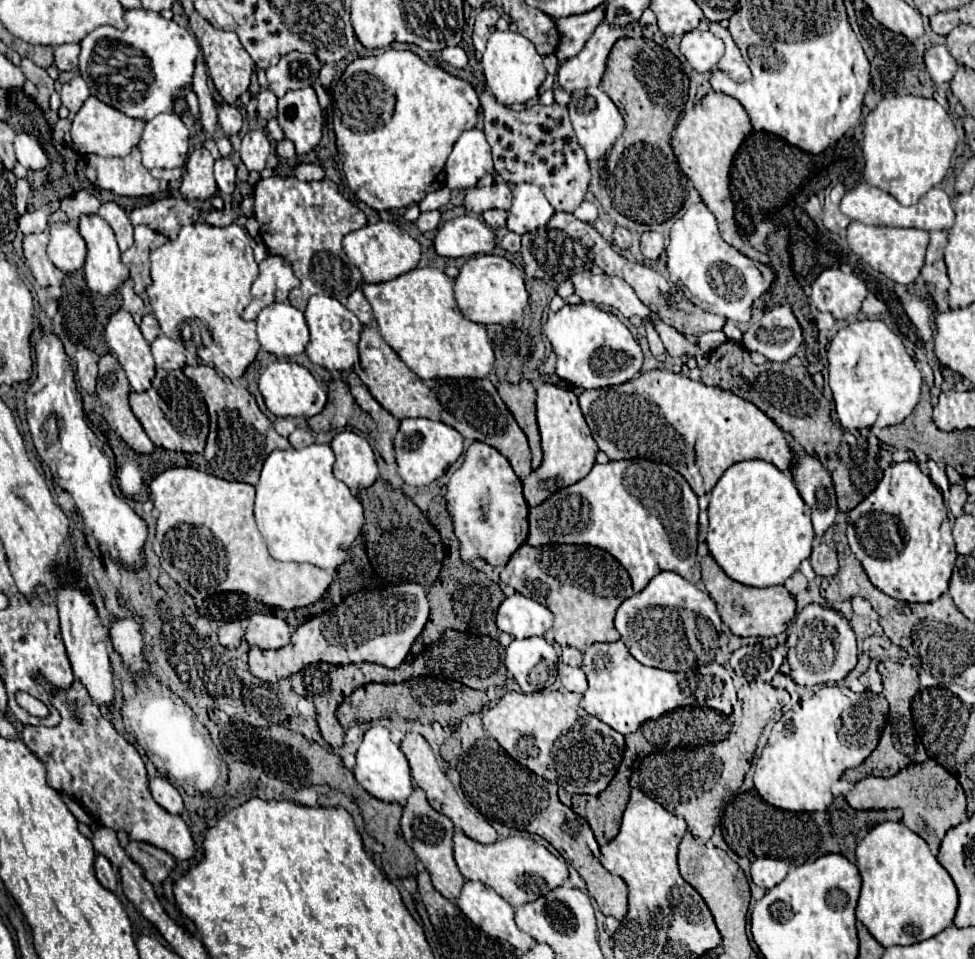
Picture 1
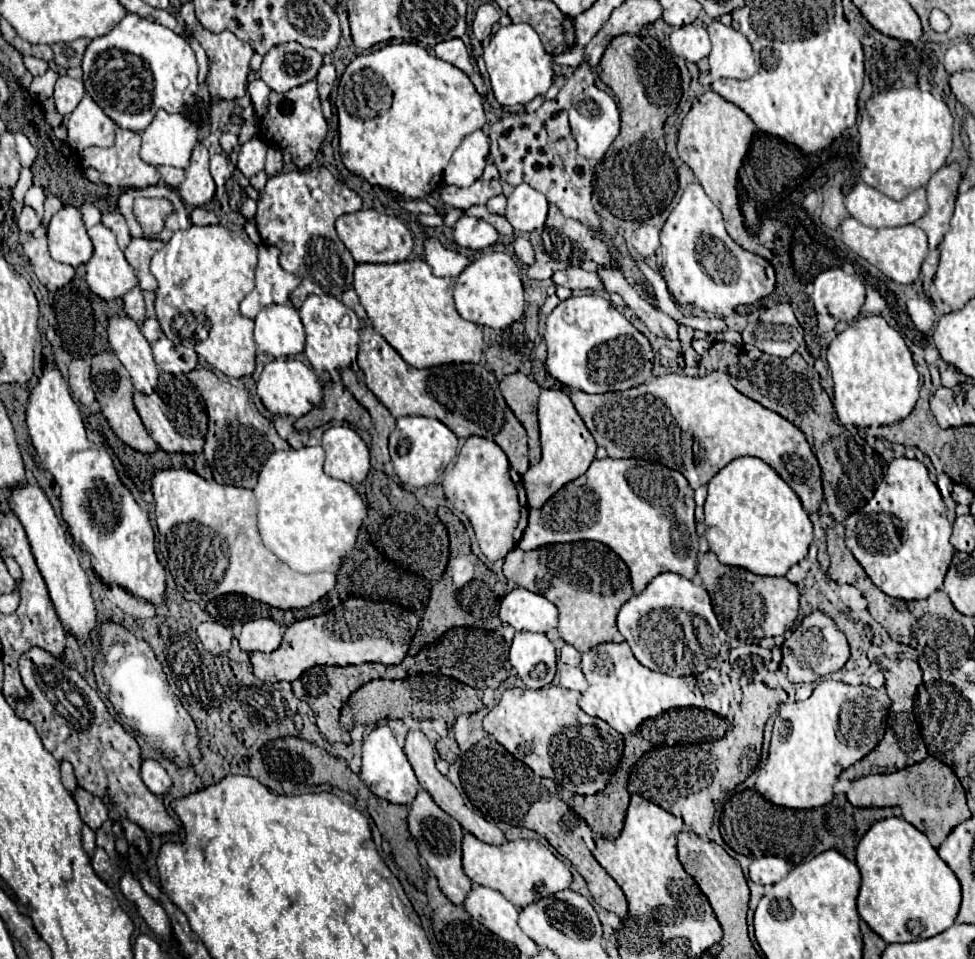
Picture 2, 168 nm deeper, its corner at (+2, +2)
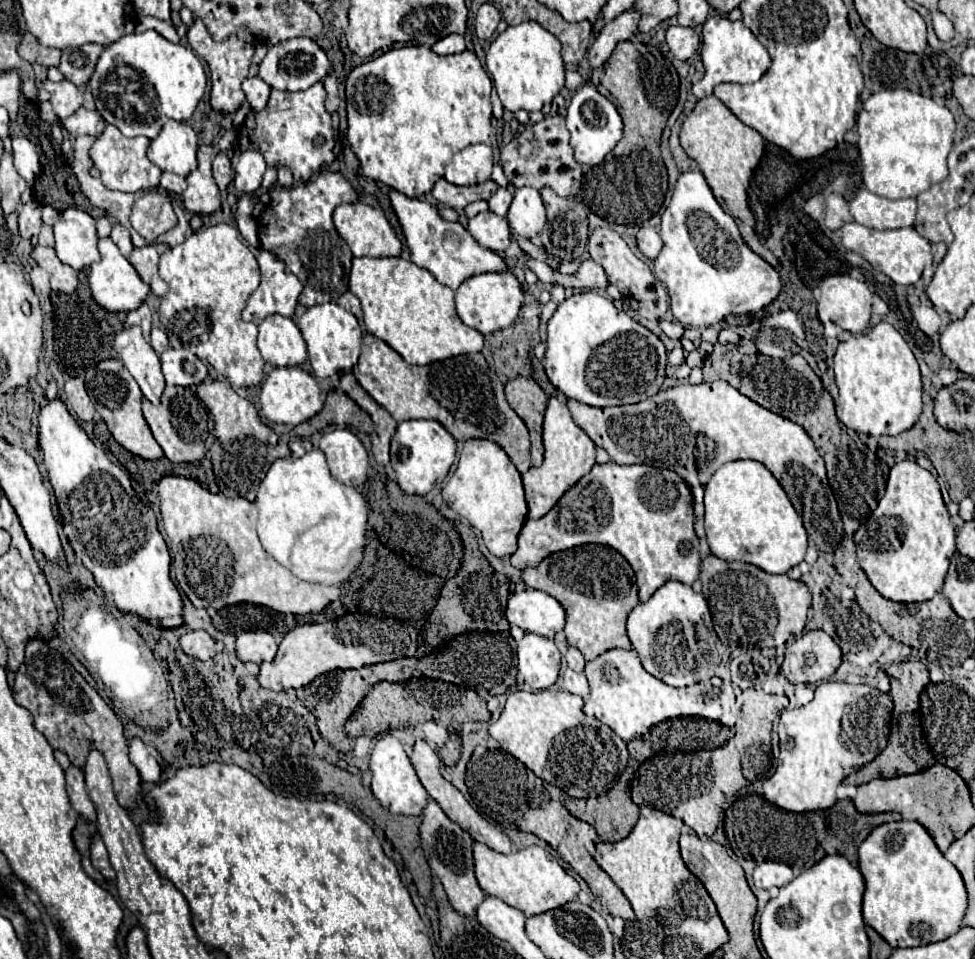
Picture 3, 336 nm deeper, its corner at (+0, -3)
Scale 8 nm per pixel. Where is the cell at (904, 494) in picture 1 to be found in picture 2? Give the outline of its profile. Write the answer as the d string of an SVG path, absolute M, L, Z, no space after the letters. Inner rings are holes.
M895 458L889 464L889 470L875 490L875 496L865 504L861 512L851 514L845 520L847 530L847 548L855 560L863 566L871 582L891 598L901 600L921 600L929 598L935 590L943 586L943 576L951 564L955 548L949 544L952 524L947 520L945 504L937 484L929 478L925 464L909 458Z

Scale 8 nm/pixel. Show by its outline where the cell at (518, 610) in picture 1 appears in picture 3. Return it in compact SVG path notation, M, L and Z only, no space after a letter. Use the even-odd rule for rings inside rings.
M535 589L513 593L505 615L511 625L547 639L553 639L565 627L565 611L559 601Z

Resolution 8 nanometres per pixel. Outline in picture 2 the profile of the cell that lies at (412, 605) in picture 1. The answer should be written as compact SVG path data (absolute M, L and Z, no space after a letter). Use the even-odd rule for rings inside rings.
M349 598L327 614L293 622L277 650L269 654L253 652L253 674L263 682L293 682L313 666L351 666L365 662L399 664L409 650L417 624L419 620L413 612L395 604Z

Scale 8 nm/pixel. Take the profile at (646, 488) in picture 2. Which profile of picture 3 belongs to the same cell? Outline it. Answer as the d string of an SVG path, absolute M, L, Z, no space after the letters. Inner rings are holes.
M595 465L585 477L581 477L541 519L527 519L519 535L519 549L511 555L511 565L517 569L533 567L549 553L565 551L577 545L599 543L617 549L633 567L639 599L647 601L665 581L681 581L691 585L699 577L699 539L693 529L693 495L689 485L677 477L675 471L649 467L649 465Z

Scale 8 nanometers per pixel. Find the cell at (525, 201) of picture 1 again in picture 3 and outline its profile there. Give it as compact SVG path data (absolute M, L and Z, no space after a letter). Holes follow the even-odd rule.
M533 187L517 189L507 213L507 221L511 229L521 237L537 237L547 222L541 193Z

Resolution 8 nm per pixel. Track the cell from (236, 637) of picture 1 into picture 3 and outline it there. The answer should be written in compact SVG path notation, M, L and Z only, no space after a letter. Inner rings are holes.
M195 629L195 631L187 631L185 635L181 635L179 639L183 651L199 661L207 661L209 657L215 657L215 639L203 631L203 629Z

